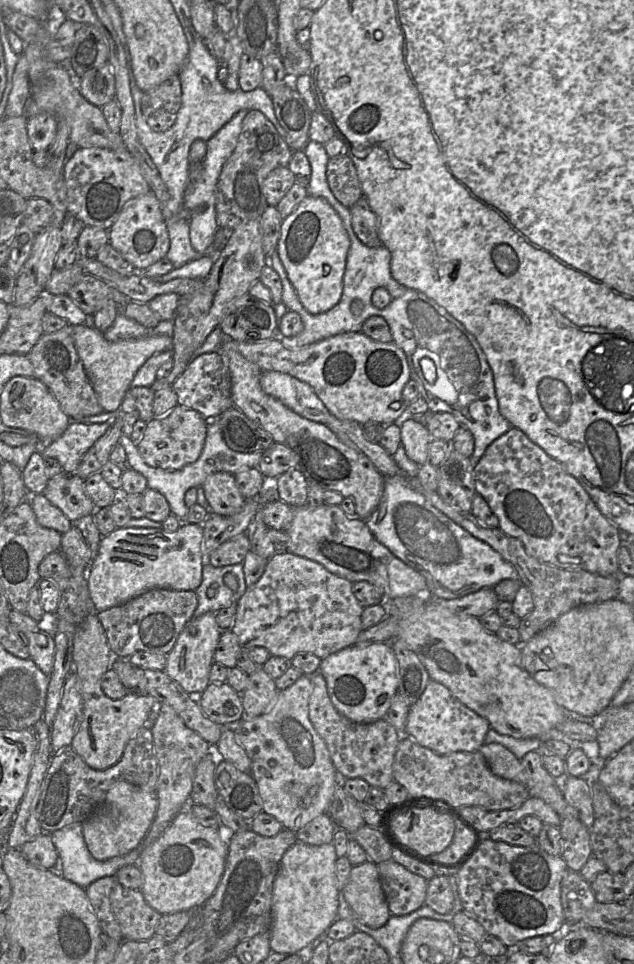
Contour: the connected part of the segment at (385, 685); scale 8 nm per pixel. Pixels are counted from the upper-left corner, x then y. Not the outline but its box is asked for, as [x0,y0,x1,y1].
[318,642,398,723]

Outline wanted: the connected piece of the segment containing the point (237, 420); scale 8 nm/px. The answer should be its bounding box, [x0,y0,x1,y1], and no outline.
[217,406,274,452]

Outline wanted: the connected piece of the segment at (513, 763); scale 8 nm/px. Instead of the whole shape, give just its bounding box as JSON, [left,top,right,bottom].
[479,743,527,785]

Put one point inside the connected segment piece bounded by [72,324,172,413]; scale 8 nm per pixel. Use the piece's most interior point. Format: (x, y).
(110, 367)

